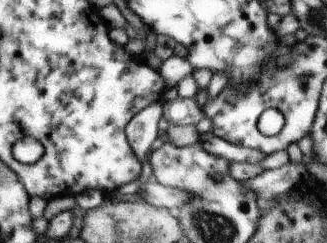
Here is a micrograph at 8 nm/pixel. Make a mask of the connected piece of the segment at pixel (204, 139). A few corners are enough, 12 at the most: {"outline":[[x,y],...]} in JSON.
{"outline":[[211,131],[198,134],[209,154],[259,164],[261,151],[225,142]]}

